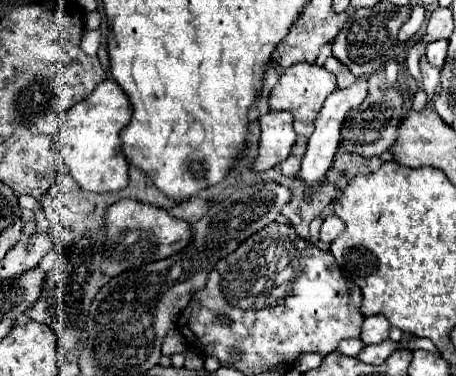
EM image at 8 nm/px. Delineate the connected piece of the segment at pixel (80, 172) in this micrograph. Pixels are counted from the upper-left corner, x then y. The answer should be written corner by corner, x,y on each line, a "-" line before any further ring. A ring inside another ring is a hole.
102,81
84,101
76,103
56,135
54,149
64,157
72,179
82,191
110,193
128,185
128,163
122,155
118,133
130,121
130,103
116,81

